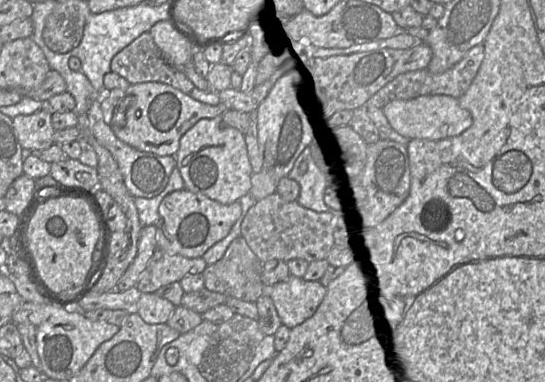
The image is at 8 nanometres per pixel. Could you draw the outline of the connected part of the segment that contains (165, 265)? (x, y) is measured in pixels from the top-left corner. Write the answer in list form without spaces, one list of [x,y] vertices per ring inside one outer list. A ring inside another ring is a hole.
[[[156,248],[136,287],[141,293],[155,293],[162,286],[180,281],[186,275],[202,273],[206,266],[202,257],[187,258]]]

